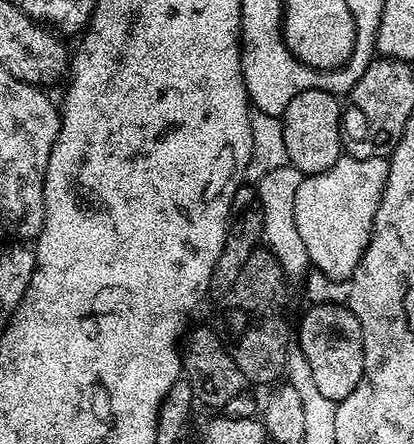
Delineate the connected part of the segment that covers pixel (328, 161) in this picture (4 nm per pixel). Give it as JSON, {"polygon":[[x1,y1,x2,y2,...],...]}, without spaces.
{"polygon":[[306,90,291,101,281,118,283,141,289,164,303,176,330,170,342,156,343,140,340,133,342,105,337,96,322,90]]}

